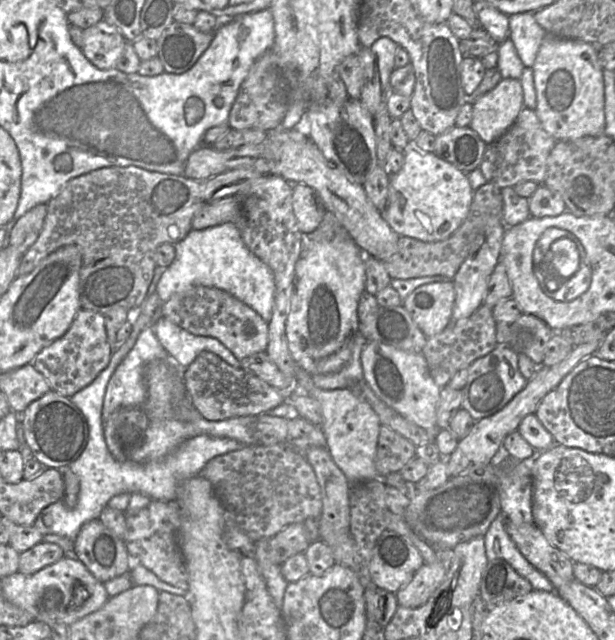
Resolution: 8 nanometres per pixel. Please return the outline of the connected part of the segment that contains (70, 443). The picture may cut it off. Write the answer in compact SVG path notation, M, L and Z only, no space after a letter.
M53 389L30 403L21 414L25 441L33 456L44 466L64 469L84 451L89 437L89 425L80 408L70 397Z

